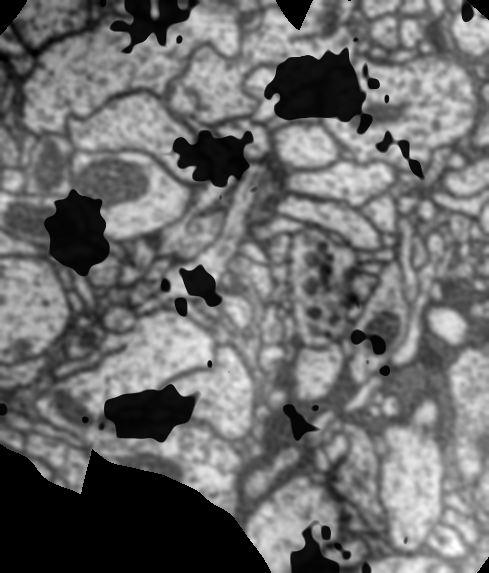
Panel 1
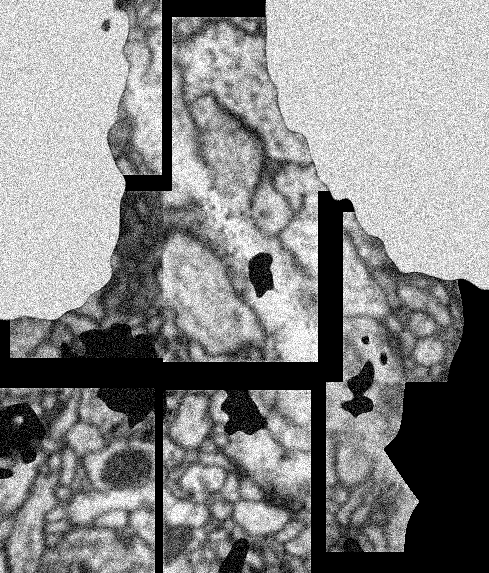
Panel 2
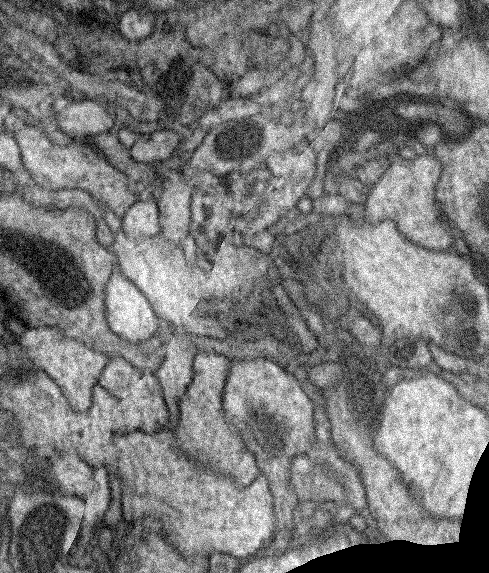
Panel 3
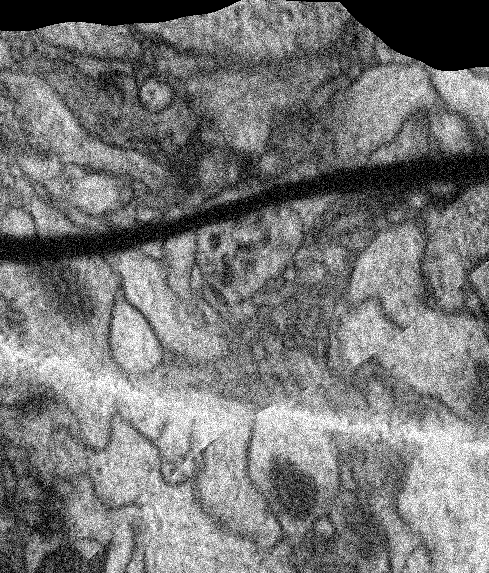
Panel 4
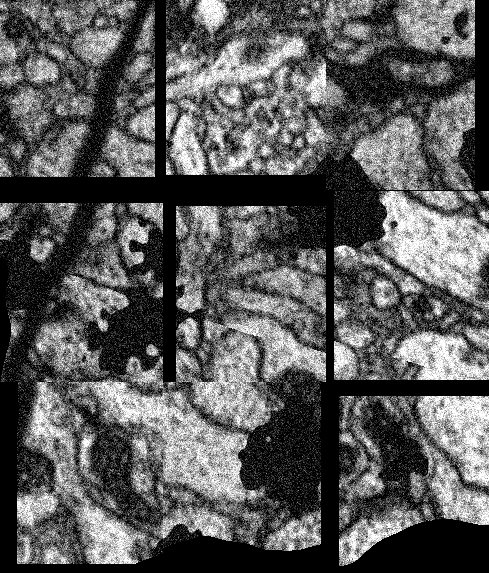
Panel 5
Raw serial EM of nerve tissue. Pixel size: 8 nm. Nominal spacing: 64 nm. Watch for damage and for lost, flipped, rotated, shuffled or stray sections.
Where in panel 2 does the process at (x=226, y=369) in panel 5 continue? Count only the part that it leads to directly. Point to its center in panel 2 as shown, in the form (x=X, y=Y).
(x=237, y=154)

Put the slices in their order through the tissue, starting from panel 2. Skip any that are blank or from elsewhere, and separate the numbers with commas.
2, 3, 4, 1, 5

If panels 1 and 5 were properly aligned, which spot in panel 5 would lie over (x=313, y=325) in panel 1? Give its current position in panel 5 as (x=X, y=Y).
(x=288, y=108)

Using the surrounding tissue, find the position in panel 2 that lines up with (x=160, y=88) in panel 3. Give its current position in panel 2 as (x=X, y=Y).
(x=189, y=534)

